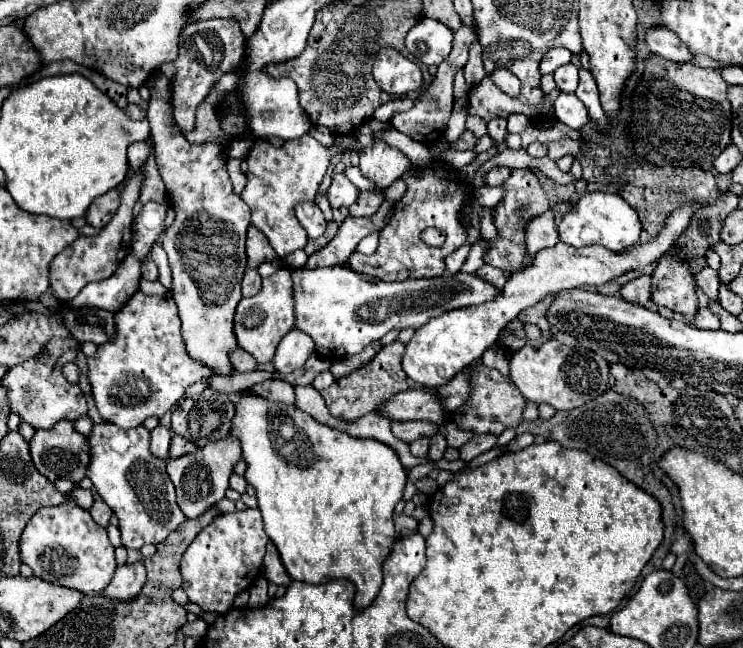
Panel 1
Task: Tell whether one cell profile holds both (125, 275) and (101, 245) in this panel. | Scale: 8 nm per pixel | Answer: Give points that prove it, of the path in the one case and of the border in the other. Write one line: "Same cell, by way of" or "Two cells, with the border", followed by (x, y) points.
Two cells, with the border (74, 299), (79, 294), (79, 291), (82, 291), (83, 287), (86, 287), (89, 283), (101, 281), (101, 279), (114, 275), (123, 259), (132, 252)

